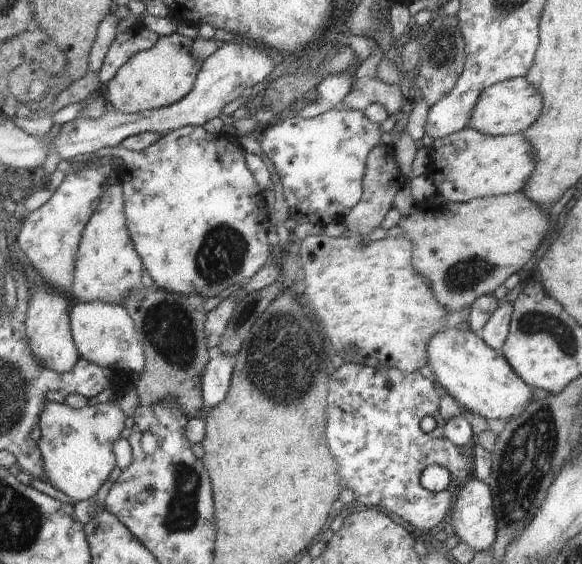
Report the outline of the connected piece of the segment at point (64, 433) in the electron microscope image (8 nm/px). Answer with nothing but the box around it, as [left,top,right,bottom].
[37,401,125,501]

